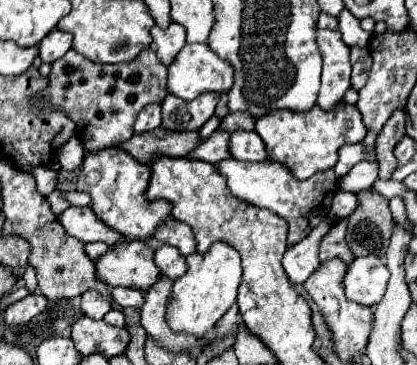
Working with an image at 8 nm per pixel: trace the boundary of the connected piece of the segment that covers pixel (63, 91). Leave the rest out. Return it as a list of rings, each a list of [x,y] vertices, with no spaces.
[[[151,48],[141,52],[133,64],[95,64],[75,50],[69,50],[61,60],[51,64],[49,84],[31,98],[31,104],[67,114],[75,126],[83,130],[83,148],[87,152],[99,152],[129,140],[137,114],[147,104],[161,104],[165,100],[165,76],[167,66],[157,60]]]

